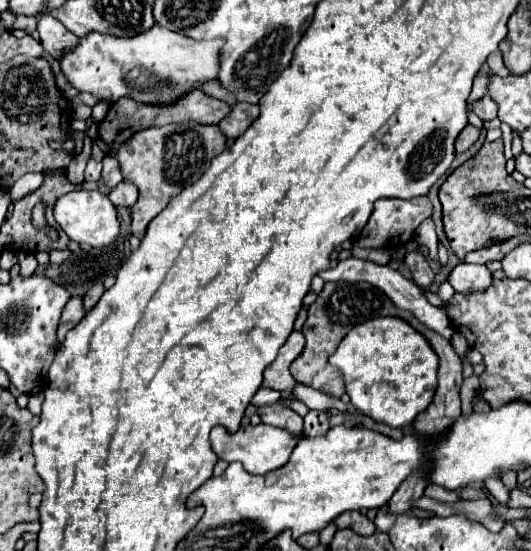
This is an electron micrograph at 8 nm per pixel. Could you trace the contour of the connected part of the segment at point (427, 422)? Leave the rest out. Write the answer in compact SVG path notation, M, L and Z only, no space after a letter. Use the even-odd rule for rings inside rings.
M426 331L426 339L432 343L434 351L438 353L440 357L440 371L438 371L438 389L436 389L436 395L434 395L434 401L430 403L430 407L426 411L422 411L416 419L414 419L414 431L418 435L438 435L438 433L444 433L452 423L454 419L460 415L460 385L462 385L462 363L460 363L460 357L456 355L454 347L450 345L450 341L444 341L438 333L432 333L432 331Z

